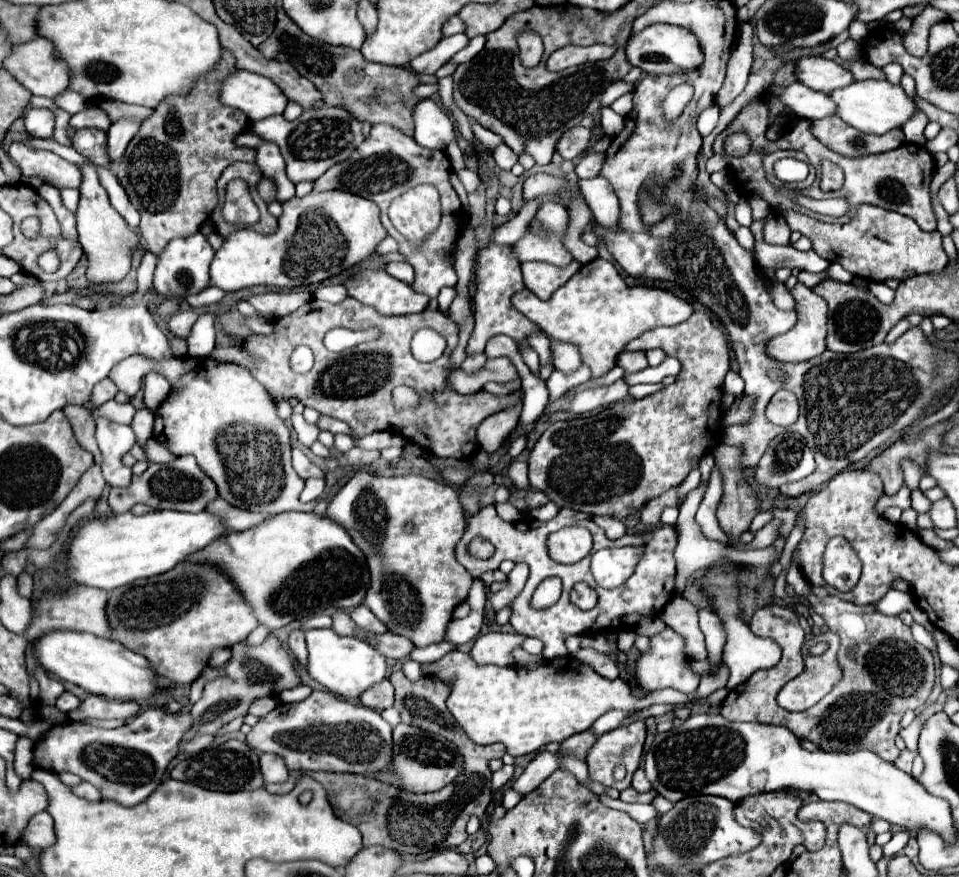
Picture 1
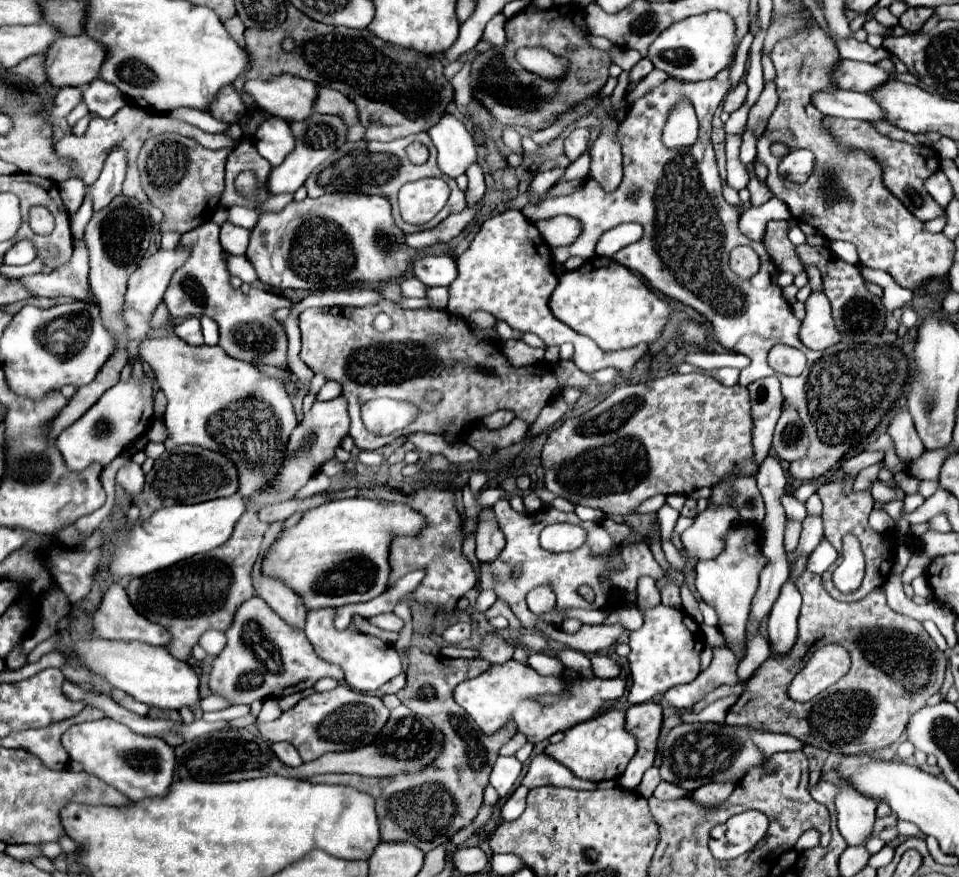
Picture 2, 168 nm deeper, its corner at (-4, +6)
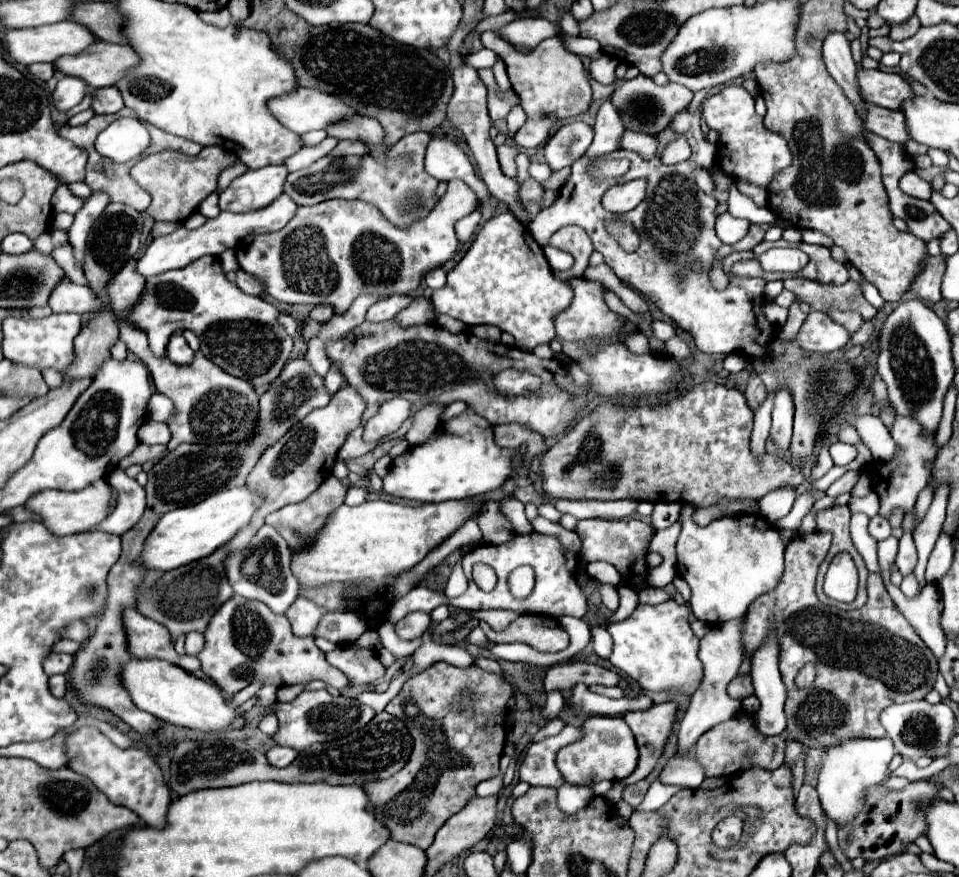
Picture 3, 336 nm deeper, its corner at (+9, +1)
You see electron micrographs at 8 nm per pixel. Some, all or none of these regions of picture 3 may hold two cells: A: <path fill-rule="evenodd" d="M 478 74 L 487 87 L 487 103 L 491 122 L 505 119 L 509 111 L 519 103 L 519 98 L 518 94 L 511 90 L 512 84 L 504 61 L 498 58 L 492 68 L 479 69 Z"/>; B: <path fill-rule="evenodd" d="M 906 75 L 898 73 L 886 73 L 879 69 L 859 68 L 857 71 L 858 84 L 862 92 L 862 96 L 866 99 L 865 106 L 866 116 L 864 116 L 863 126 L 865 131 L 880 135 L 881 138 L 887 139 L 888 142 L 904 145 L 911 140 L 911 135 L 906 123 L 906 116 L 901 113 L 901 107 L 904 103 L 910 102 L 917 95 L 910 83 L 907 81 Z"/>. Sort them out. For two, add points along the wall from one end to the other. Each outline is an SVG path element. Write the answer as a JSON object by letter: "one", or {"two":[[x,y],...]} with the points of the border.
{"A":{"two":[[491,68],[497,85],[502,90],[510,90]]},"B":{"two":[[867,102],[893,110],[900,110]]}}

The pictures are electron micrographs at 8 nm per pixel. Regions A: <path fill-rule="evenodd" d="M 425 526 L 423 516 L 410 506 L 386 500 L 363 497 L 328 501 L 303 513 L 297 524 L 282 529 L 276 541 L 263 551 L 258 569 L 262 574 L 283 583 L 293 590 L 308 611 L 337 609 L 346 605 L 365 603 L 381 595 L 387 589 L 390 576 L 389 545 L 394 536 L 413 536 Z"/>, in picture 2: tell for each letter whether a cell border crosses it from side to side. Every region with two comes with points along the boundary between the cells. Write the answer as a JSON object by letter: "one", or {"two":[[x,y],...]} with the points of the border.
{"A":"one"}

